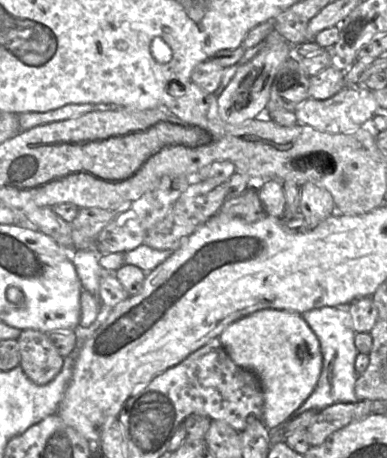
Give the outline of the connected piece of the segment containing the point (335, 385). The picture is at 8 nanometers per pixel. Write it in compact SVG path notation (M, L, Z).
M321 307L301 314L303 320L317 337L321 354L321 372L310 396L293 412L291 417L296 417L307 410L321 411L325 407L336 403L354 403L358 399L355 395L355 383L358 374L354 370L354 361L359 353L354 345L352 320L346 308Z

